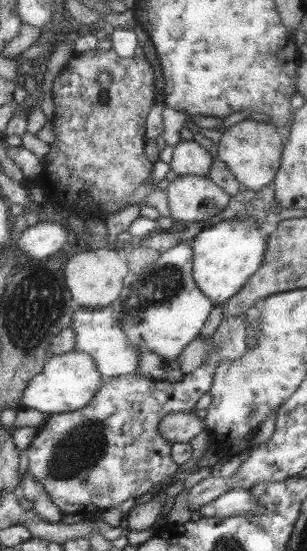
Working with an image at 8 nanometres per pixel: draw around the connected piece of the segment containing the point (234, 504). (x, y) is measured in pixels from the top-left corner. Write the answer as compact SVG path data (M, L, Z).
M232 488L223 494L220 494L215 500L198 506L201 517L227 518L233 515L245 514L256 507L254 500L250 498L250 491L245 488Z

